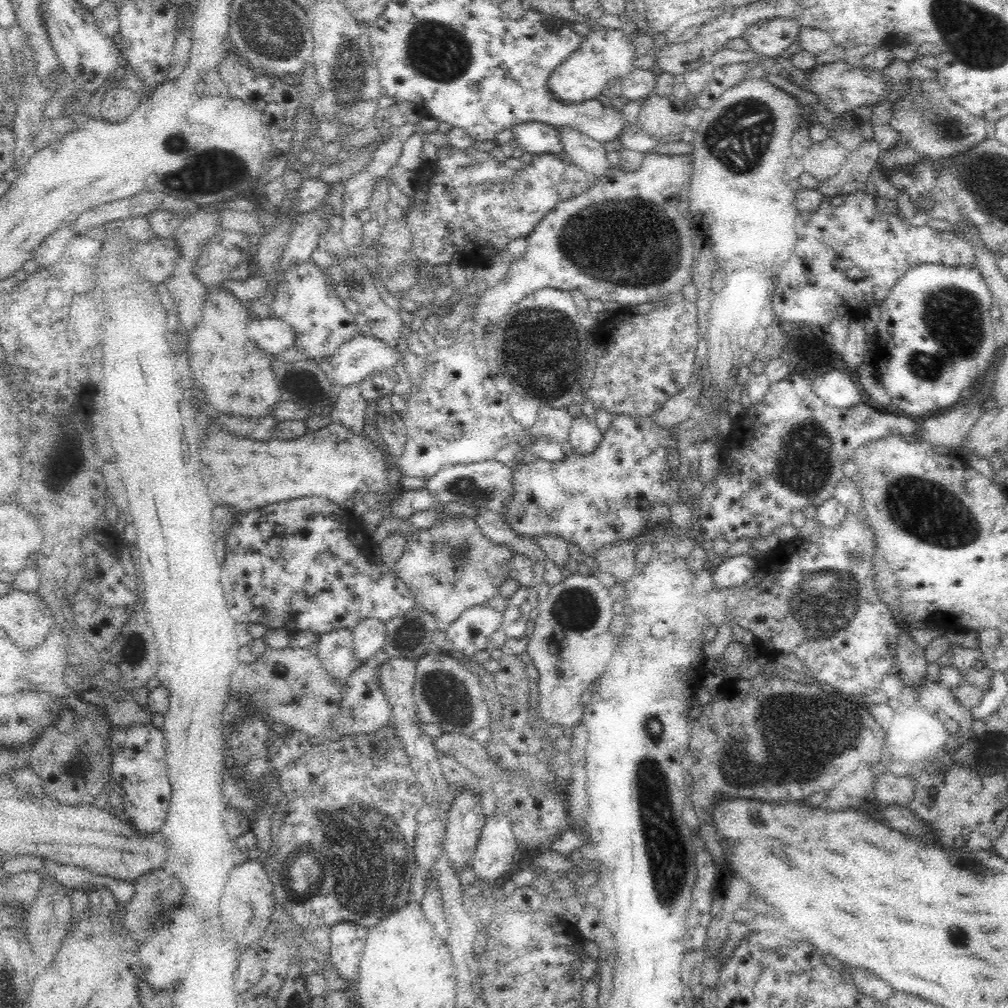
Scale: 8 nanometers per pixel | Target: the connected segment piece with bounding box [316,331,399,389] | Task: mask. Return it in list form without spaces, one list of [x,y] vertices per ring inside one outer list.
[[[360,331],[347,343],[341,344],[333,355],[318,359],[316,363],[339,389],[357,385],[371,374],[392,368],[399,358],[386,356],[386,350],[396,352],[395,347],[386,346],[381,340]]]

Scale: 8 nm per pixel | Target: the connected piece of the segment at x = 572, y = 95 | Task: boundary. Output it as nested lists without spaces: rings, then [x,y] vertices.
[[[594,23],[584,26],[585,40],[564,63],[548,77],[547,85],[555,100],[567,105],[601,98],[603,88],[614,77],[625,77],[640,62],[636,60],[636,47],[630,41],[622,23]]]

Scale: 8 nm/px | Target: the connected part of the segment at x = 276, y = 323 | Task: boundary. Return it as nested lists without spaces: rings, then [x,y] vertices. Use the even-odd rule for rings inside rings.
[[[250,304],[250,324],[248,324],[248,339],[256,341],[258,347],[269,350],[277,357],[283,350],[294,348],[296,331],[288,323],[269,315],[260,315],[259,306]],[[254,313],[258,313],[258,320],[254,320]]]

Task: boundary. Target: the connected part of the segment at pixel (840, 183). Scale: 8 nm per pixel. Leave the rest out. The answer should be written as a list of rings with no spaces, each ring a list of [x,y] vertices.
[[[868,133],[868,139],[858,146],[858,150],[848,153],[840,172],[821,181],[817,189],[824,197],[864,191],[867,176],[876,167],[880,154],[878,141],[871,138],[871,134]]]

